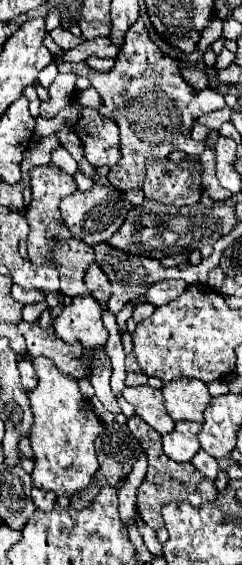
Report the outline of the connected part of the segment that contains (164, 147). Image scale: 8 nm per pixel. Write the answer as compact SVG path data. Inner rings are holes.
M138 20L128 32L122 50L116 56L116 64L110 72L96 72L86 62L68 64L55 57L59 73L74 72L90 80L98 90L102 106L100 116L116 122L120 130L120 164L114 164L108 172L108 182L118 190L128 192L142 188L146 172L146 160L166 160L172 152L184 152L192 158L202 153L200 144L190 138L196 120L208 112L222 108L224 96L212 90L194 92L180 76L178 62L164 56L158 46L148 38L142 20Z

